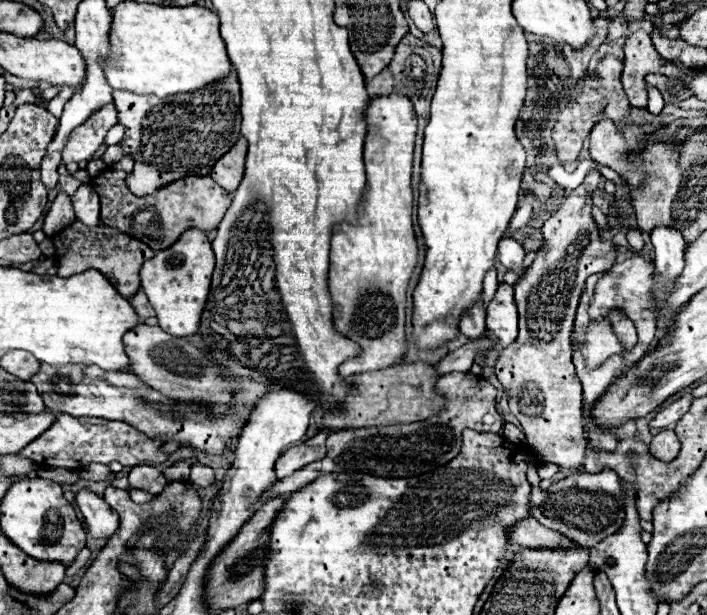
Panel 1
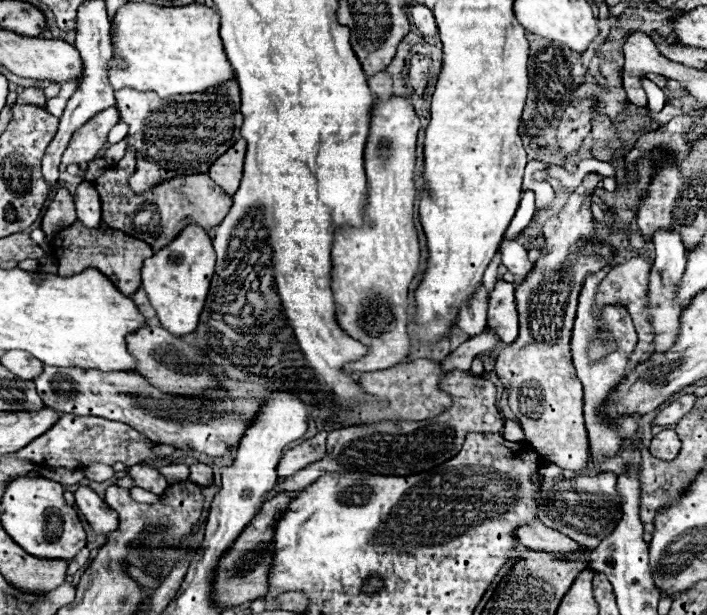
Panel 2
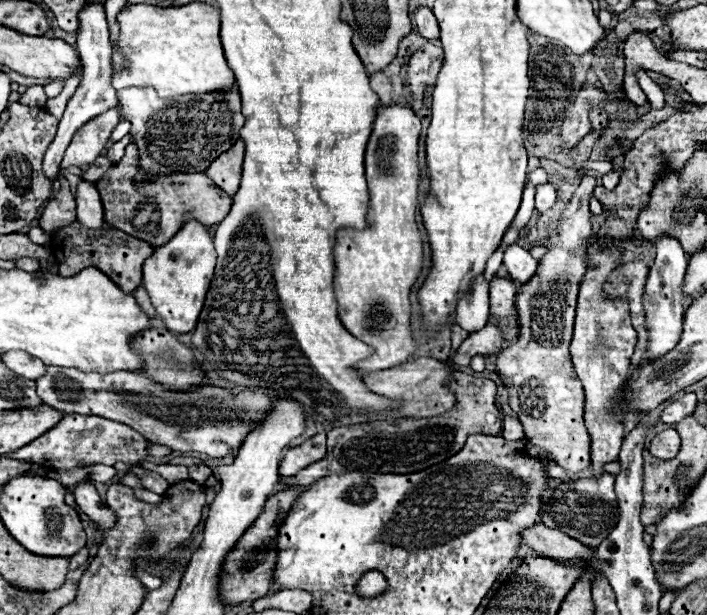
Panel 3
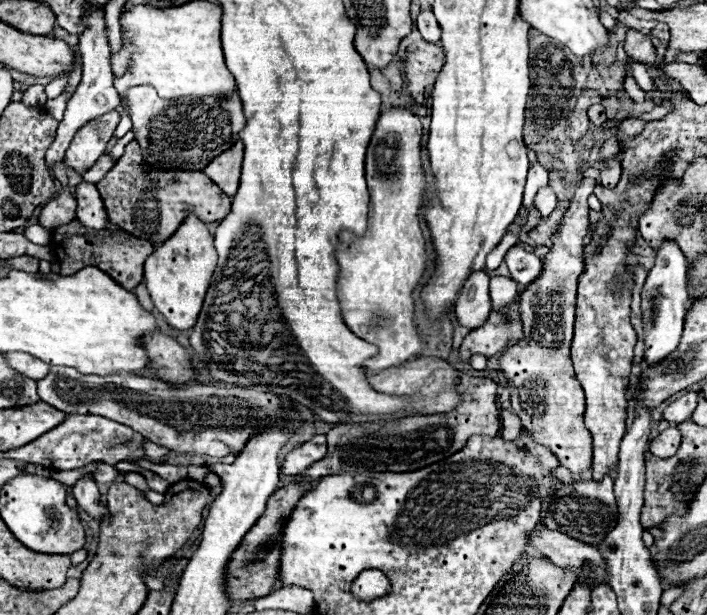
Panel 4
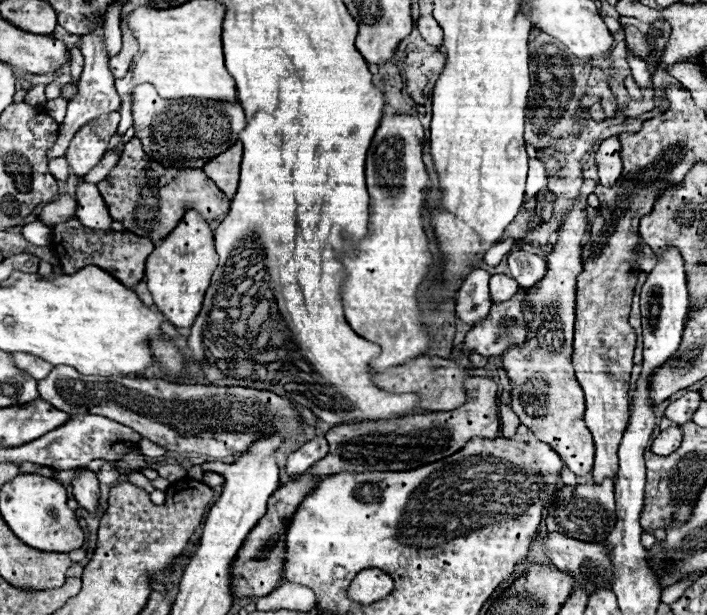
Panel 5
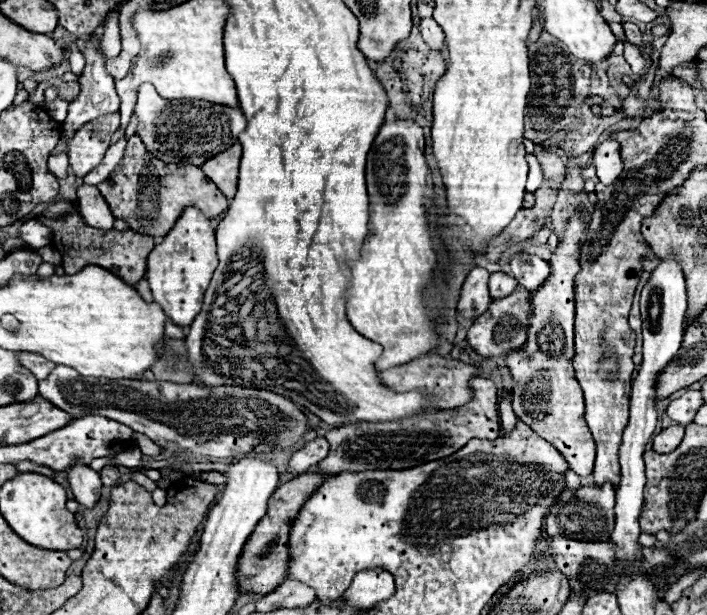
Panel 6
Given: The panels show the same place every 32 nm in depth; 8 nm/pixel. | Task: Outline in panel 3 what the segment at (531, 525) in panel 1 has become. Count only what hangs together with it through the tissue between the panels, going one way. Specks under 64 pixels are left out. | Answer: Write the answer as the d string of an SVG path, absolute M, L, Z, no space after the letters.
M540 520L532 528L524 528L522 540L526 546L534 548L540 554L550 556L552 560L560 564L584 564L584 572L592 572L592 578L596 574L602 574L600 570L592 568L594 562L594 550L580 544L578 540L572 540L570 536L564 536L564 532L546 528L540 524Z

